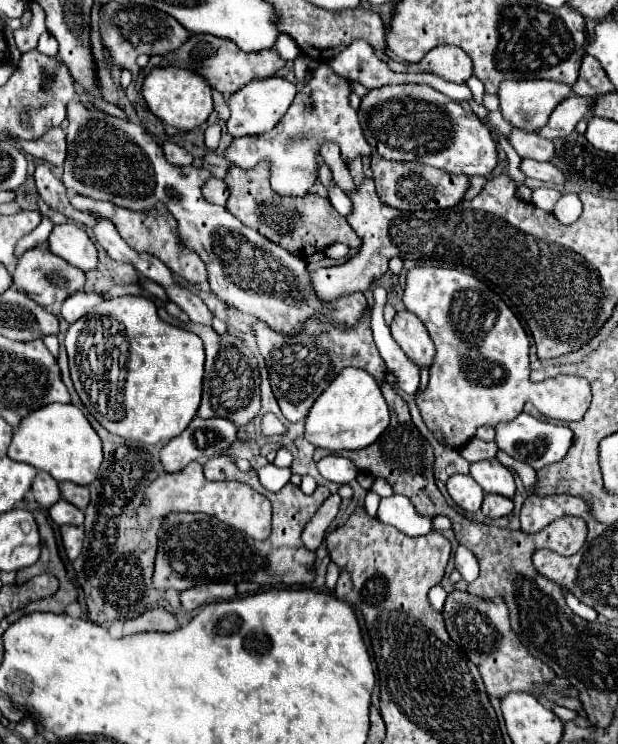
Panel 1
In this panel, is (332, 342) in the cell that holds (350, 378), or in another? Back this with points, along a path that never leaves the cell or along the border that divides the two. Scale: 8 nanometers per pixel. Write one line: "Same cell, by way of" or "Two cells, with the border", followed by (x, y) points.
Two cells, with the border (304, 421), (313, 403), (335, 380), (335, 377), (343, 372), (343, 369), (349, 367), (364, 369), (374, 377), (374, 380), (380, 386)

